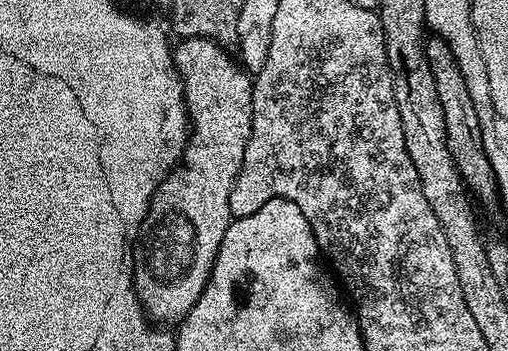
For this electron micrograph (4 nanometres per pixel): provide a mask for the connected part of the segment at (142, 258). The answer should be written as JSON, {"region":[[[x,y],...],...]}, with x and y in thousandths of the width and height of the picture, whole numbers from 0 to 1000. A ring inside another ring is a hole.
{"region":[[[406,108],[350,117],[339,145],[372,330],[372,399],[354,462],[309,527],[281,664],[258,724],[270,852],[309,923],[364,915],[411,803],[455,630],[455,536],[494,387],[498,222],[451,168],[451,151],[445,134]]]}

